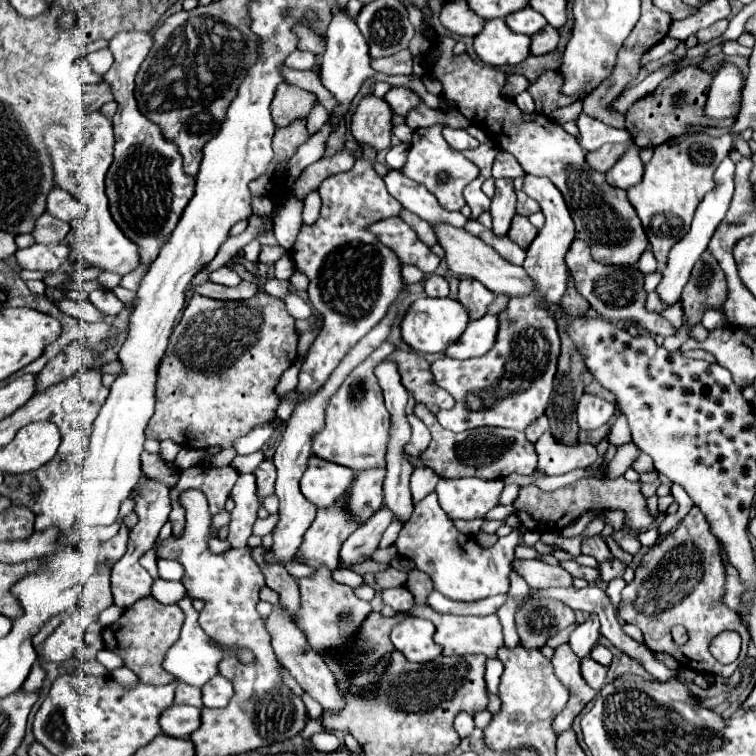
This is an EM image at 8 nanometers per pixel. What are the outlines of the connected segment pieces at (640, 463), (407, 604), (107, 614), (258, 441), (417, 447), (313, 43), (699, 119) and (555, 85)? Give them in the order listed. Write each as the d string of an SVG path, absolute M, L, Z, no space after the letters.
M642 452L636 462L633 463L632 468L639 474L650 471L654 468L653 460L649 455Z
M394 587L394 589L384 589L382 593L384 603L390 605L394 611L410 611L414 607L414 597L406 587Z
M113 604L108 607L108 609L105 609L104 611L102 611L102 613L100 613L98 624L100 624L102 628L105 628L116 622L121 617L122 613L123 610Z
M274 419L272 423L264 427L256 427L252 433L248 433L248 437L240 437L240 443L236 443L238 455L248 455L248 453L258 451L264 443L268 443L270 435L276 431L278 425L280 425L280 419Z
M408 415L408 423L412 427L412 435L410 441L404 445L404 451L410 455L420 455L420 451L424 451L430 443L430 431L428 427L414 415Z
M296 25L294 27L294 33L298 35L298 49L304 49L304 51L312 51L314 55L318 55L318 53L322 53L322 41L312 33L312 31L308 31L308 27L304 27L304 25Z
M688 65L680 69L670 79L662 81L650 95L638 99L628 111L626 111L626 129L632 135L632 141L638 147L658 147L662 143L668 143L670 139L686 133L692 125L704 125L704 127L728 127L734 123L734 119L718 121L708 119L704 115L704 103L708 97L708 81L710 73Z
M546 71L536 83L532 83L528 87L530 95L534 97L536 101L536 111L542 113L542 115L550 115L554 109L558 107L564 107L564 105L570 105L576 101L576 97L568 97L564 95L560 89L562 89L562 75L556 71Z

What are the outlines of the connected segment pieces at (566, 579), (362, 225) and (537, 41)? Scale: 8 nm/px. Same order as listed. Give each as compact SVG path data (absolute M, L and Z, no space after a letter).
M514 559L512 569L528 583L530 589L546 587L572 587L574 577L560 565L546 565L540 559Z
M370 147L362 149L364 157L356 161L350 171L336 173L320 185L320 217L312 227L302 227L294 249L290 251L296 269L304 271L310 279L308 297L312 309L324 321L324 327L302 361L298 383L302 399L308 399L316 387L324 385L324 379L336 369L344 351L350 351L376 323L380 323L392 305L392 299L396 299L396 291L400 291L402 273L396 253L368 233L366 227L374 221L398 215L402 207L388 195L382 177L372 167L376 153L370 151Z
M546 25L540 33L536 33L532 37L532 55L546 55L550 51L556 49L560 41L560 35L558 35L558 29Z

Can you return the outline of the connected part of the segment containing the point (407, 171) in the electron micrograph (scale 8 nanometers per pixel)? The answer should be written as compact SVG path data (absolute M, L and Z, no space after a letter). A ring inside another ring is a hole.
M434 125L434 127L426 127L426 129L416 129L414 131L414 137L412 137L412 143L410 143L410 155L408 155L408 161L406 165L402 167L404 175L408 175L410 179L418 181L420 185L424 185L436 199L438 203L448 209L448 211L460 211L462 205L466 203L464 197L462 197L462 191L464 187L474 181L478 175L480 175L480 169L468 161L462 153L458 151L452 151L448 147L448 143L444 143L444 137L442 137L442 127L440 125ZM440 171L448 171L450 175L450 181L448 185L438 185L438 173Z

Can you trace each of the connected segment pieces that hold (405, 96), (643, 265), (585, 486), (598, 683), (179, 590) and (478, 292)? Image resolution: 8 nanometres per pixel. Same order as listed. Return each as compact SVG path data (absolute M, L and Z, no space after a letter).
M396 87L396 89L390 89L384 95L384 101L392 107L394 113L406 115L416 105L416 101L420 101L420 99L418 99L418 95L414 91L404 89L404 87Z
M646 249L646 251L642 253L642 257L640 257L640 261L638 261L638 267L640 267L640 269L646 273L646 275L656 271L658 263L656 263L656 259L654 259L654 253L652 253L652 249Z
M624 477L618 479L580 479L574 485L562 487L562 491L540 491L536 487L522 487L518 497L514 499L514 509L520 523L528 531L544 533L544 531L562 531L566 525L576 521L580 515L596 509L620 509L626 513L624 529L626 531L646 531L654 523L648 513L646 499L640 495L640 483L630 483Z
M590 657L582 659L580 673L582 673L584 681L586 681L594 691L600 691L600 689L602 689L604 679L606 679L606 671L608 671L608 667L600 667L600 663L594 663Z
M156 579L152 585L152 597L160 603L178 603L184 595L186 595L186 591L184 591L182 583Z
M462 279L460 281L460 293L458 301L468 307L470 319L480 319L486 315L488 305L494 301L494 293L488 291L482 283L476 283L476 279Z

